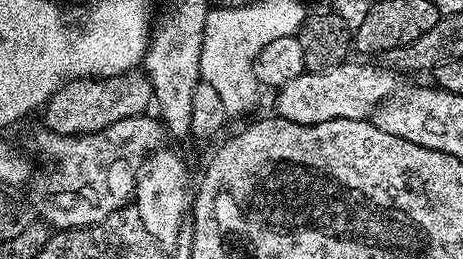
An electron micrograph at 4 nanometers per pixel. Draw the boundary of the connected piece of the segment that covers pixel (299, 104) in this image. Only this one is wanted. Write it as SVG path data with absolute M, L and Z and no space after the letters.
M348 60L342 66L329 68L323 74L304 72L297 80L289 80L289 84L278 87L275 98L274 113L285 120L293 120L293 124L325 124L325 120L357 120L370 119L375 109L387 98L396 93L396 75L392 71L379 66L358 66L354 60Z

